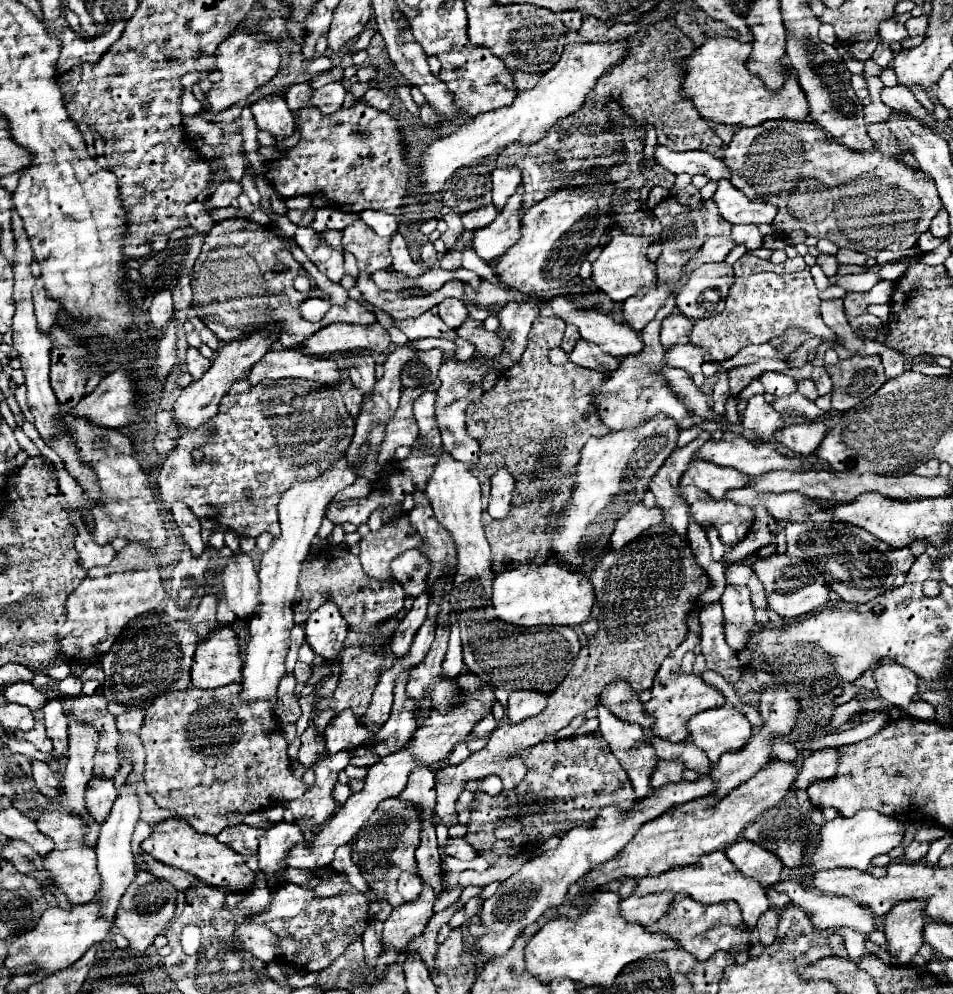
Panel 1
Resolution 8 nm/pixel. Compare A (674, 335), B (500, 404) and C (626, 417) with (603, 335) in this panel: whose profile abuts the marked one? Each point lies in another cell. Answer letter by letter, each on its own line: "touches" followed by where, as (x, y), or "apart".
A: apart
B: touches (561, 319)
C: touches (639, 353)

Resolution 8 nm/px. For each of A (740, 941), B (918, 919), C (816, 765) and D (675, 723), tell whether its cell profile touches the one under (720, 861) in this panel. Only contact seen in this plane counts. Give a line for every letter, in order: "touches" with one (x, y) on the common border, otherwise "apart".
A: touches (726, 900)
B: apart
C: apart
D: apart

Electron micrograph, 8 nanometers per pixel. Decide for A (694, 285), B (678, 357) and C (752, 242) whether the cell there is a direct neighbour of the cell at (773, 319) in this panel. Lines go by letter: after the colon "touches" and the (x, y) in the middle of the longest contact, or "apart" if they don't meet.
A: touches (724, 304)
B: touches (698, 347)
C: apart

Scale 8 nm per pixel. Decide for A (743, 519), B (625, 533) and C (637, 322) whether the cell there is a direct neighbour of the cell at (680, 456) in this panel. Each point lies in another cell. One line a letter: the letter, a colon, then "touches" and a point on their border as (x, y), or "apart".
A: touches (688, 511)
B: touches (662, 511)
C: apart

